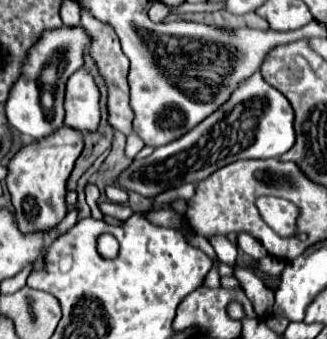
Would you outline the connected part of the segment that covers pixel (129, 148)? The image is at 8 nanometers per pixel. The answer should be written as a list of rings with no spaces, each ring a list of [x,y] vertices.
[[[135,133],[127,136],[125,155],[133,159],[137,153],[144,147],[144,142]]]

